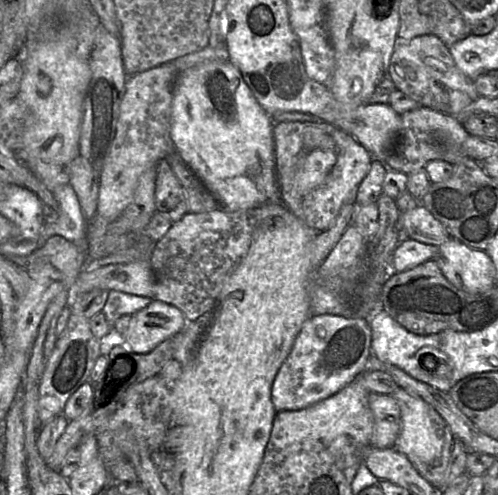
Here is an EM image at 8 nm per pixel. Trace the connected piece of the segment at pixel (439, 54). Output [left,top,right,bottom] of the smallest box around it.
[388,34,480,116]

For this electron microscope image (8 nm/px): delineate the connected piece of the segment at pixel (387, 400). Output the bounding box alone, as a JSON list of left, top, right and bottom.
[369,393,401,448]

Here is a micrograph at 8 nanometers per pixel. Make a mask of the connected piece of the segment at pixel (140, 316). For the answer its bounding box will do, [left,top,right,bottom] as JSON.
[124,301,186,354]

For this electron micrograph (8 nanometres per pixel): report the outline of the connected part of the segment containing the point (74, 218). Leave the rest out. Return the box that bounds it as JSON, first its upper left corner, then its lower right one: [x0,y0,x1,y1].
[51,184,85,242]

